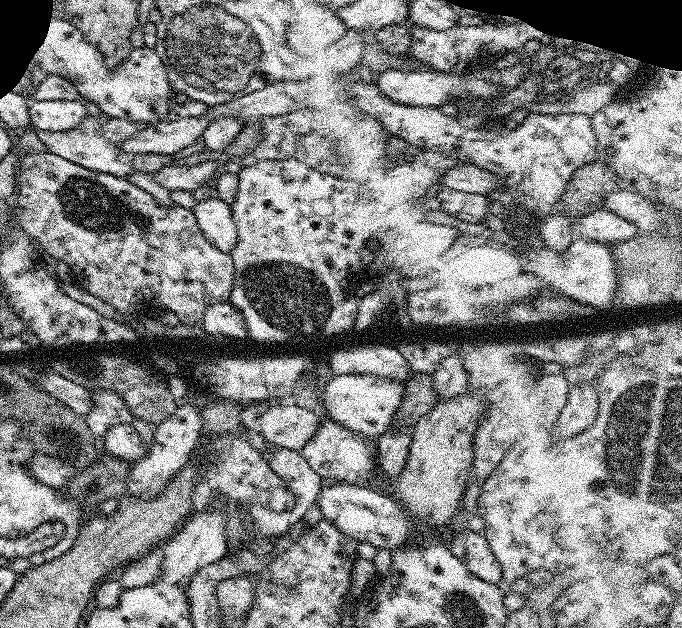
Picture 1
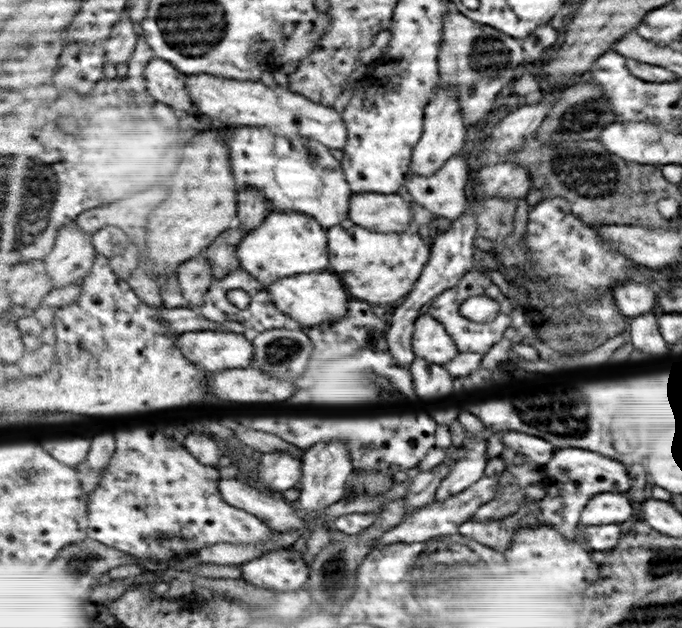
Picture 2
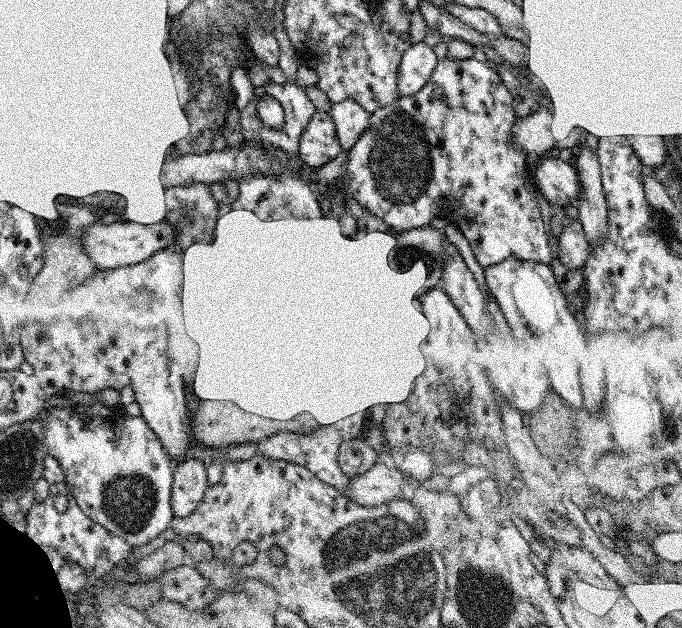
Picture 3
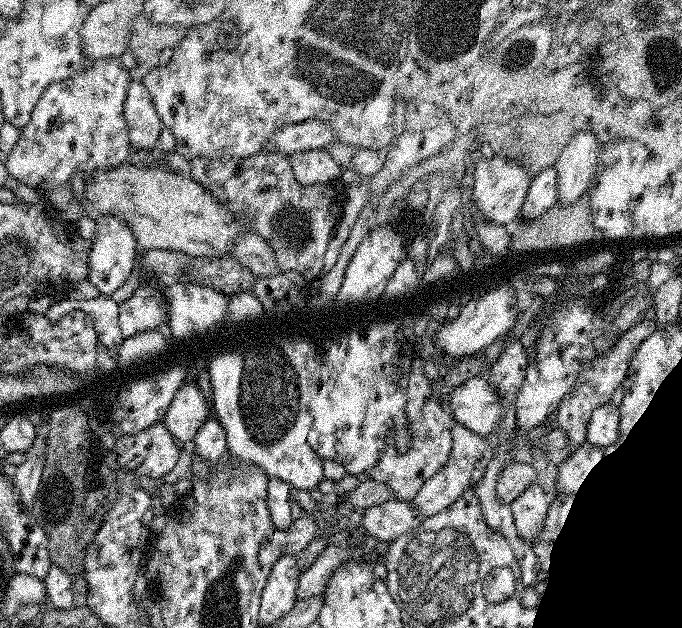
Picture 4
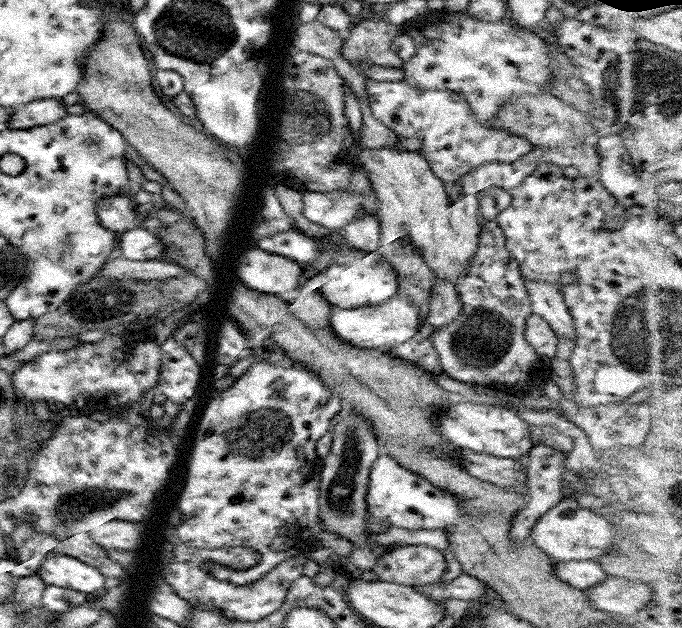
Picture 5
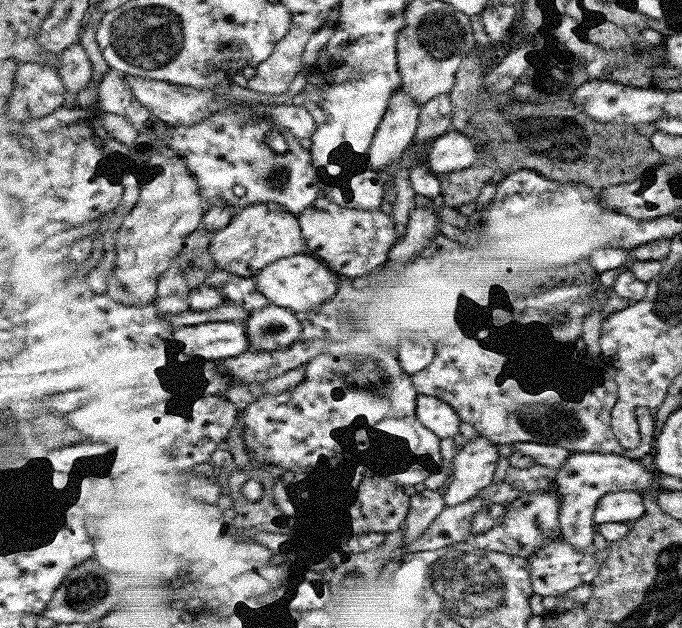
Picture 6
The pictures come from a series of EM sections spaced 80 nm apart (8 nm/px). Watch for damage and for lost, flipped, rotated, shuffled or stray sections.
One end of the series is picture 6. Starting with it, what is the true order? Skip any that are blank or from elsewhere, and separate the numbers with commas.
6, 2, 3, 1, 4, 5

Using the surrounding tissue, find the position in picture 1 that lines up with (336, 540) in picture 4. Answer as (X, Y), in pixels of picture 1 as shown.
(178, 149)

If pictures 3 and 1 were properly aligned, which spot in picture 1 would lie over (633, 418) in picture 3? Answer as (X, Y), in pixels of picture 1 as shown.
(669, 189)

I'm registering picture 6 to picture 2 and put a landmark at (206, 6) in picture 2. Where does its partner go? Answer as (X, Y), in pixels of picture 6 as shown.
(159, 18)

